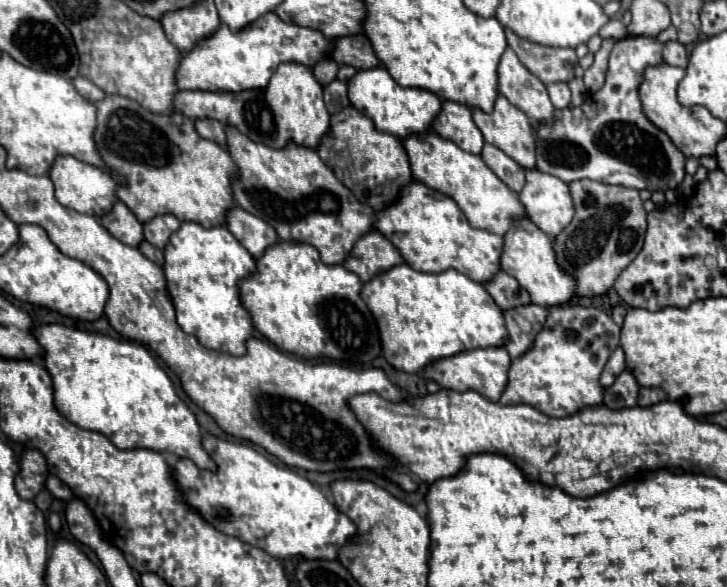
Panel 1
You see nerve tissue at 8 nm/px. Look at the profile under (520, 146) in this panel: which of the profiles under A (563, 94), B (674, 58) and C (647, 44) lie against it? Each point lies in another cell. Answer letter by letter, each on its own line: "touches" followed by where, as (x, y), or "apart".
A: apart
B: apart
C: touches (536, 146)

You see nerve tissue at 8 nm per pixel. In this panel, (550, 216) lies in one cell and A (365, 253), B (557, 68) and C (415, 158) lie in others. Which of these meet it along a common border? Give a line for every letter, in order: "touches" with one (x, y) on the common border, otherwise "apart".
A: apart
B: apart
C: touches (523, 204)

